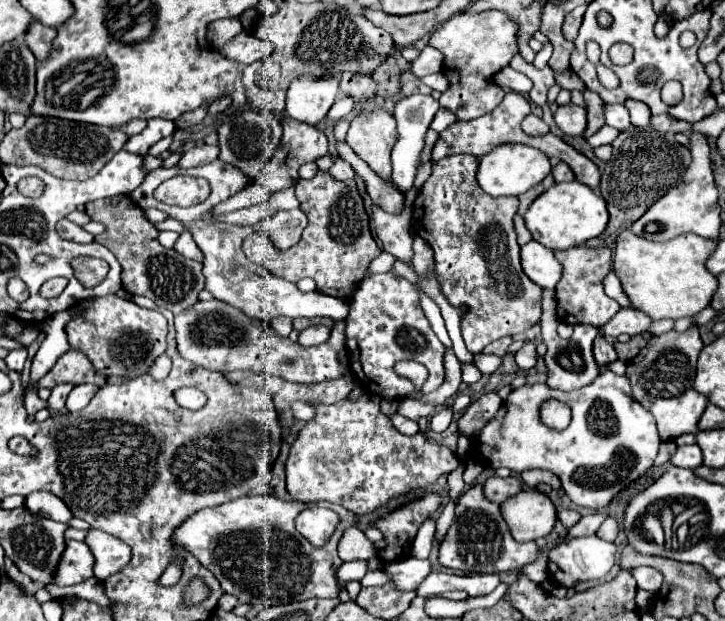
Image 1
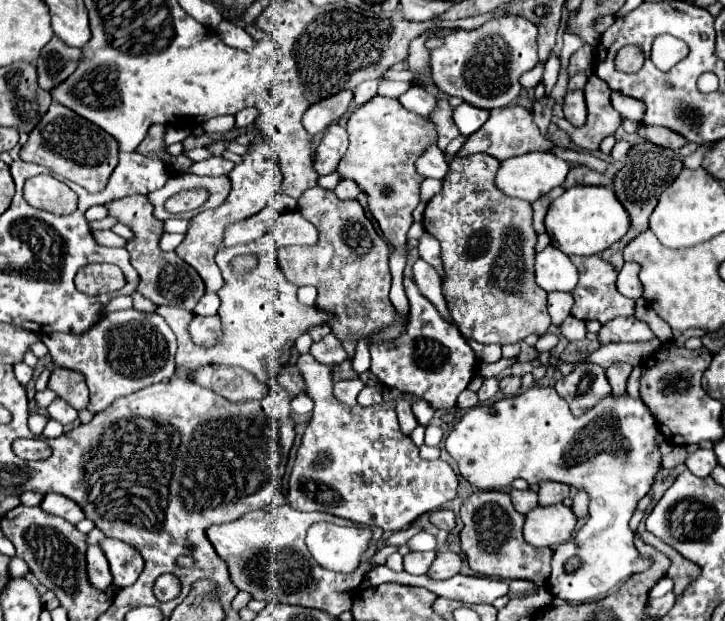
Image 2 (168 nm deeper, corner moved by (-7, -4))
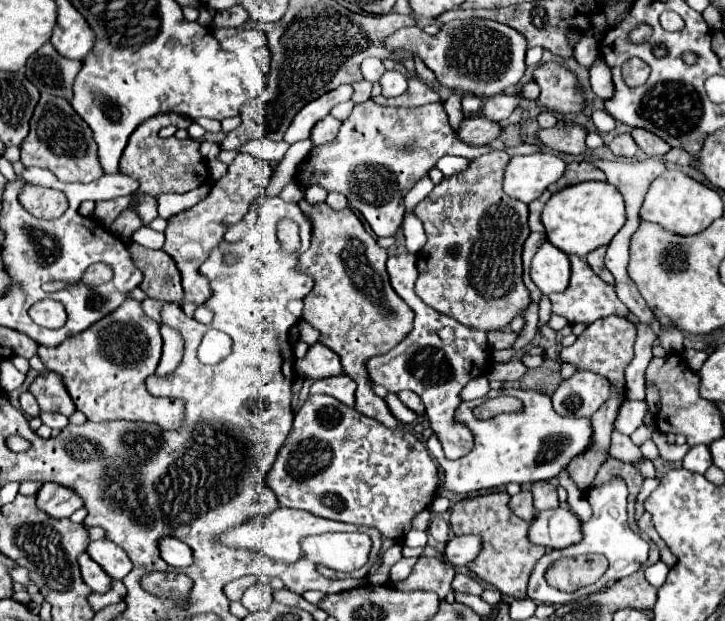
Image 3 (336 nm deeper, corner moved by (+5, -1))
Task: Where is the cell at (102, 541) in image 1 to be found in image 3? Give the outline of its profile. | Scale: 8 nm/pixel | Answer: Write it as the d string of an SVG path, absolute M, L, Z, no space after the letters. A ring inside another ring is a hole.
M108 538L90 542L88 554L90 554L90 558L92 558L94 562L98 562L98 564L104 568L104 572L106 572L108 576L112 576L114 580L122 580L122 578L132 570L132 562L130 562L128 554L126 554L120 546L112 544Z

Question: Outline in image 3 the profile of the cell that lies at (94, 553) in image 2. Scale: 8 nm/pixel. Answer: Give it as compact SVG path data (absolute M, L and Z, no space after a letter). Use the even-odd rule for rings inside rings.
M82 554L78 558L80 562L80 570L82 570L82 578L84 582L94 590L94 592L106 592L112 586L112 578L108 574L104 574L104 570L100 570L100 566L88 556Z

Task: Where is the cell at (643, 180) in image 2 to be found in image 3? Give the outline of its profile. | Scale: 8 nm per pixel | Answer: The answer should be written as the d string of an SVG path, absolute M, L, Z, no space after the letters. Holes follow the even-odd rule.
M602 246L600 250L594 250L592 254L586 256L586 262L590 264L590 268L592 268L606 284L614 284L614 276L612 276L610 270L604 266L604 252L606 252L606 246Z

